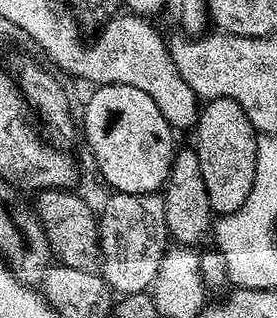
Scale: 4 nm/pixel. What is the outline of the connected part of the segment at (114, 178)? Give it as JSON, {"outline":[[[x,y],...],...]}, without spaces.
{"outline":[[[99,85],[94,94],[86,101],[86,110],[80,117],[80,133],[86,136],[85,148],[92,151],[97,165],[97,176],[102,176],[115,193],[157,193],[163,188],[174,162],[176,144],[175,130],[160,115],[160,107],[144,95],[144,91],[136,91],[136,87],[123,85]]]}

